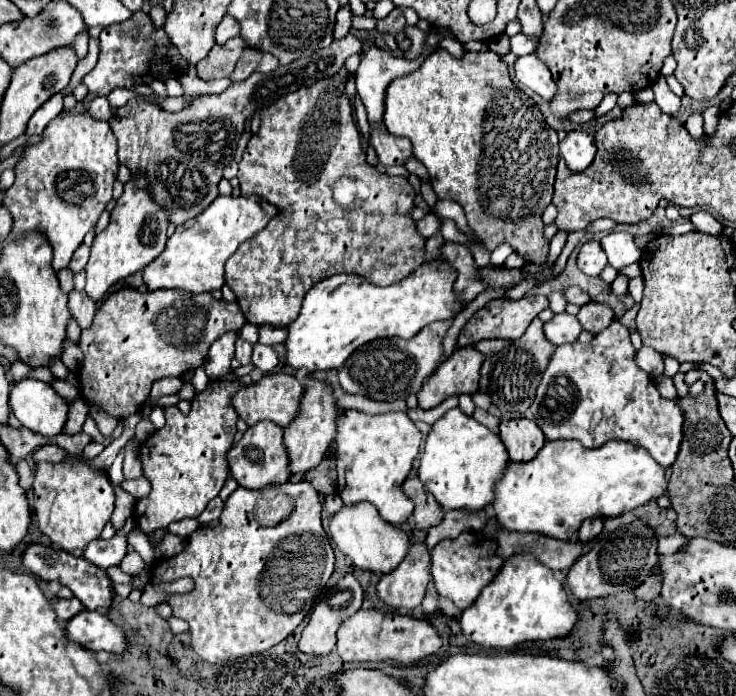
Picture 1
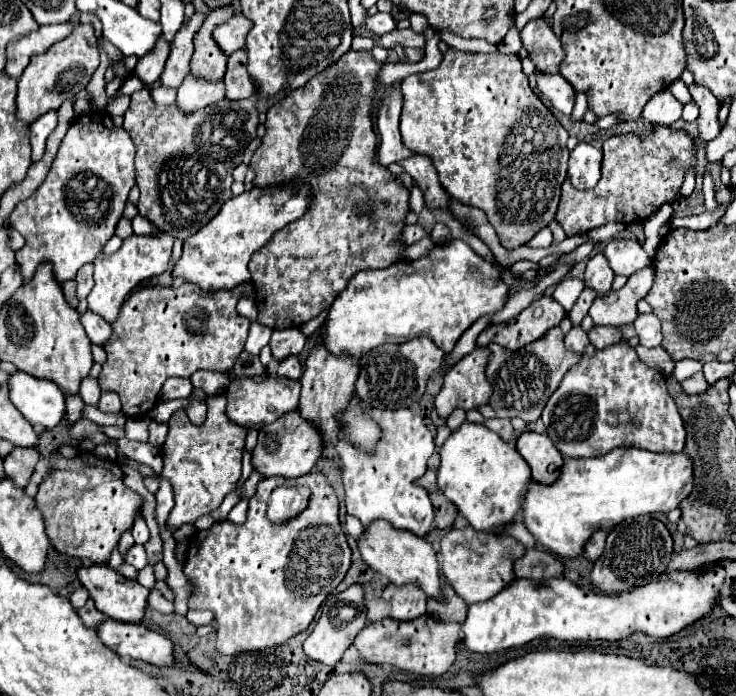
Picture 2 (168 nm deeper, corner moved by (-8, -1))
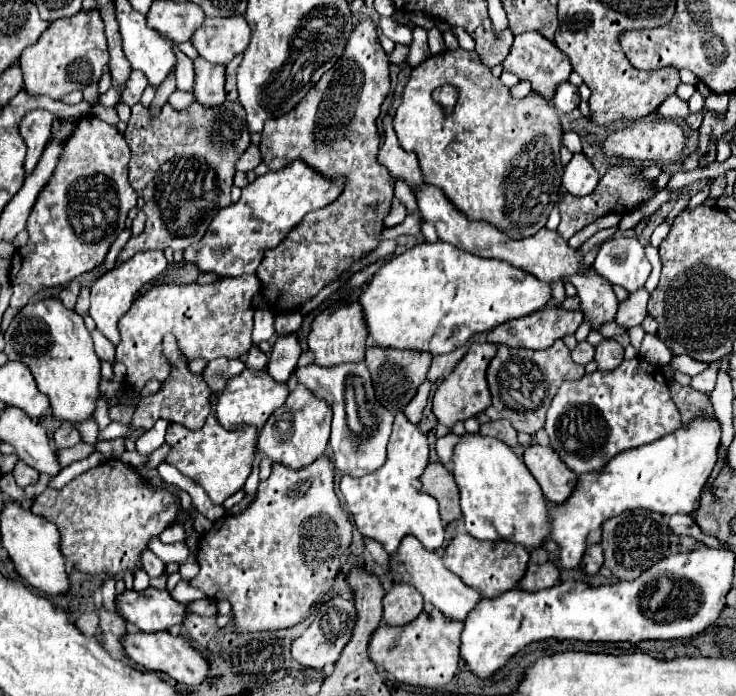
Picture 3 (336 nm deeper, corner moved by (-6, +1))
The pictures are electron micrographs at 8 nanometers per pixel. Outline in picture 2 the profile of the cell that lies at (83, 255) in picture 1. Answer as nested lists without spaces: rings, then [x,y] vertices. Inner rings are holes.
[[[86,263],[80,271],[78,271],[78,275],[76,275],[76,283],[78,283],[78,299],[84,299],[84,297],[88,297],[88,293],[90,293],[90,289],[92,289],[92,285],[94,285],[94,281],[92,281],[92,271],[94,271],[94,265],[92,263]]]

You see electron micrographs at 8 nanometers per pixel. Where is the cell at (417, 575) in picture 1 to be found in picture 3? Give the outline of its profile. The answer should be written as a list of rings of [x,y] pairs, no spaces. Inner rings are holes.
[[[396,583],[384,595],[384,621],[386,625],[406,625],[422,613],[422,595],[406,583]]]

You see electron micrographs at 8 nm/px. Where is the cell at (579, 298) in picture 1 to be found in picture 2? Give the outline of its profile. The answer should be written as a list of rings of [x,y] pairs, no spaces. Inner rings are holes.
[[[646,267],[632,275],[622,289],[610,289],[606,295],[596,297],[590,307],[590,317],[596,325],[626,325],[634,323],[638,311],[636,301],[646,297],[654,281],[654,269]]]

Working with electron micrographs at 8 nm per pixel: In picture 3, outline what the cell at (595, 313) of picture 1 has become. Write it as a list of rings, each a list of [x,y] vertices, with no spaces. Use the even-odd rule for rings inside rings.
[[[606,339],[600,345],[596,345],[596,363],[600,371],[612,371],[620,367],[624,361],[624,347],[618,345],[614,339]]]

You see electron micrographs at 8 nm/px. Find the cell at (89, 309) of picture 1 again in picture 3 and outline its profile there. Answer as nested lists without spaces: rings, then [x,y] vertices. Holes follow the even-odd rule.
[[[94,331],[92,333],[92,339],[94,339],[94,347],[96,347],[96,355],[102,359],[102,361],[108,361],[110,365],[114,365],[116,361],[114,361],[114,345],[102,335],[102,333],[98,333],[98,331]]]

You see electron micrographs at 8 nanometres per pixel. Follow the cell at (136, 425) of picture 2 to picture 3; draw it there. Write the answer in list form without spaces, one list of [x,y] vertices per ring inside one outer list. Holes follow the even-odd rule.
[[[110,423],[100,435],[98,435],[98,441],[108,441],[108,439],[116,439],[116,437],[122,437],[122,435],[130,435],[130,427],[122,427],[118,423]]]

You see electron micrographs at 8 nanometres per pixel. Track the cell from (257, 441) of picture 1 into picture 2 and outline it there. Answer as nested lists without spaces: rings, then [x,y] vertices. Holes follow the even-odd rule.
[[[292,411],[260,429],[258,443],[252,451],[252,467],[266,479],[268,477],[294,479],[294,477],[308,475],[314,469],[316,459],[320,457],[320,451],[322,451],[322,441],[316,427],[312,427],[310,423],[304,423],[298,411]]]

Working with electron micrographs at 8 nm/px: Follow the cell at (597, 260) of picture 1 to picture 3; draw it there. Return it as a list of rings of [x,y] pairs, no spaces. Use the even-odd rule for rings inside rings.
[[[590,273],[590,277],[569,277],[566,282],[574,283],[580,297],[580,311],[584,313],[584,321],[592,325],[594,331],[600,331],[604,323],[614,321],[618,311],[618,299],[612,291],[612,285],[598,277],[598,273]]]

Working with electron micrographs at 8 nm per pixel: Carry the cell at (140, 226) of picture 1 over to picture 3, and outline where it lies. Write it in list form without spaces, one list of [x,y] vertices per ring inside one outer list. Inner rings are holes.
[[[142,251],[128,259],[124,265],[114,267],[112,271],[104,273],[92,287],[92,307],[90,307],[90,317],[96,321],[96,327],[100,333],[106,335],[114,345],[120,343],[120,331],[118,331],[118,319],[130,309],[132,301],[140,293],[140,289],[158,277],[166,269],[166,257],[162,251]]]

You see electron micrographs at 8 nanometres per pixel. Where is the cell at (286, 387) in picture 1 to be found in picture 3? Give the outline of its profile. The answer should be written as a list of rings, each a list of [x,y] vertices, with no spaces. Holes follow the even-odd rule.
[[[244,369],[240,375],[228,379],[224,391],[218,395],[216,401],[216,419],[226,429],[240,429],[244,425],[256,425],[262,427],[268,417],[286,401],[288,397],[288,385],[274,383],[274,379],[266,371],[252,371]]]

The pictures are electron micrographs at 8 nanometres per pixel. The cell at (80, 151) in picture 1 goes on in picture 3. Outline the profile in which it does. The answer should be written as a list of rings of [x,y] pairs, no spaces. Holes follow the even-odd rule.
[[[92,115],[82,117],[78,121],[76,131],[64,149],[62,161],[58,163],[54,177],[50,179],[46,189],[42,189],[34,205],[34,211],[30,213],[30,219],[26,225],[30,239],[24,247],[16,249],[12,257],[10,283],[12,283],[14,293],[10,299],[10,307],[24,307],[42,289],[64,287],[72,279],[104,263],[108,249],[112,247],[120,231],[124,231],[128,211],[136,205],[136,199],[138,199],[136,191],[130,187],[130,181],[128,181],[128,163],[130,163],[130,149],[124,141],[124,135],[118,133],[116,127]]]

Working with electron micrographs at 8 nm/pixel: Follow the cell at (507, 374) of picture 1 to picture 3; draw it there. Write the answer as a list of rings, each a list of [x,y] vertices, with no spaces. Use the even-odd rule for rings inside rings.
[[[556,341],[552,347],[542,351],[512,349],[500,345],[496,357],[488,367],[488,387],[492,393],[492,407],[486,409],[486,415],[494,421],[508,419],[516,431],[536,435],[536,431],[544,427],[546,411],[558,387],[564,381],[576,381],[582,375],[584,375],[584,367],[574,365],[564,341]]]

